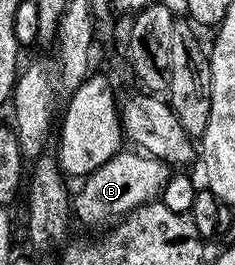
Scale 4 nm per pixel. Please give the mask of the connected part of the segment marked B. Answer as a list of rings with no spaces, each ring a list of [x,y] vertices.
[[[122,150],[112,156],[107,163],[99,166],[92,174],[84,177],[81,189],[76,189],[71,200],[71,212],[85,228],[109,230],[122,218],[129,215],[142,204],[156,201],[161,189],[169,181],[170,165],[164,164],[154,156],[142,154],[137,150]]]

